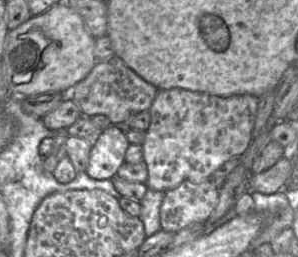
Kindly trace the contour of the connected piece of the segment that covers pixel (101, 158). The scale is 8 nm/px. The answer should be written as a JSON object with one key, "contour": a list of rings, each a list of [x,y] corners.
{"contour":[[[112,125],[103,129],[96,144],[92,146],[85,173],[96,180],[111,180],[121,165],[129,142],[125,126]]]}

